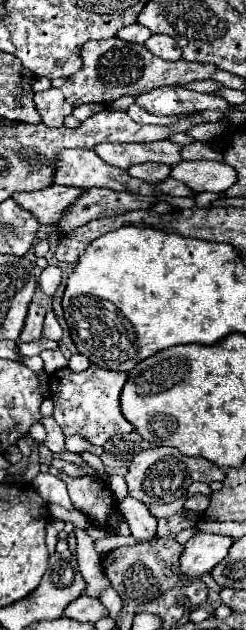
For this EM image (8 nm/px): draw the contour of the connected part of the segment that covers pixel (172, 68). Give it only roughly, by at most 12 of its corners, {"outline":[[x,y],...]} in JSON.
{"outline":[[120,38],[86,42],[64,86],[34,94],[42,124],[206,80],[212,64],[166,62]]}

